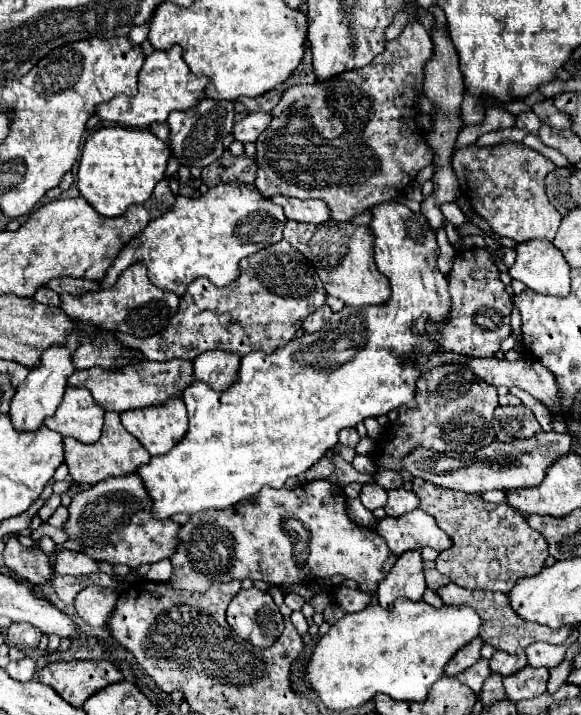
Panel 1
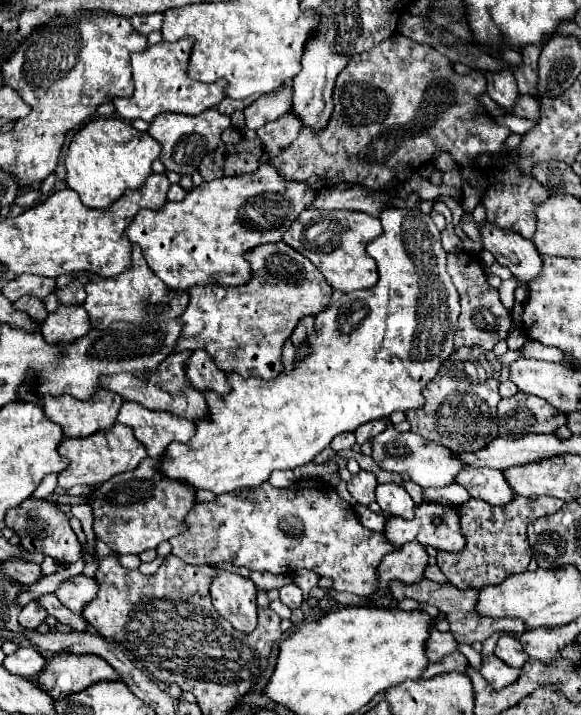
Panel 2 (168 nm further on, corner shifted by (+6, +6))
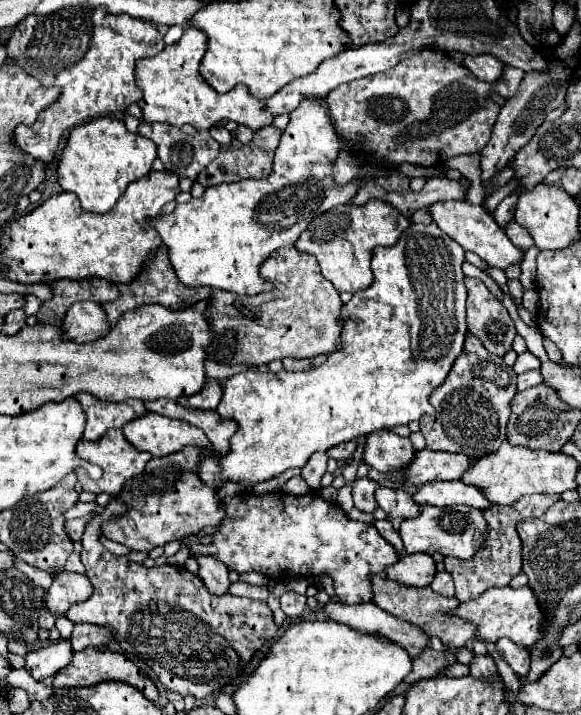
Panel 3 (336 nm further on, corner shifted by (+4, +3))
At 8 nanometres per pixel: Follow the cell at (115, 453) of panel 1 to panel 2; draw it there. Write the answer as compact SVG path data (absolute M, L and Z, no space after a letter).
M118 422L108 430L96 432L94 436L86 436L80 440L66 438L66 440L62 440L58 452L60 452L60 456L68 458L68 462L70 462L68 468L58 474L58 484L62 488L70 488L76 484L88 484L88 486L102 484L120 472L134 470L134 466L138 466L140 460L144 460L148 456L146 448L134 438L132 430Z

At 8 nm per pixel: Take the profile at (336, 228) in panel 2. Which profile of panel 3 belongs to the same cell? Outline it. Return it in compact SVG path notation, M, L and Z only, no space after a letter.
M370 199L364 205L338 205L328 213L322 213L308 225L308 229L296 241L296 249L312 253L318 259L322 275L338 289L356 293L372 285L374 275L370 269L372 251L378 245L390 247L396 245L400 235L410 227L410 219L404 217L396 207L388 205L386 201Z

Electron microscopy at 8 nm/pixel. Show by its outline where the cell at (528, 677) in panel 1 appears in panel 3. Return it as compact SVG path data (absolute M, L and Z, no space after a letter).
M474 655L468 667L470 667L470 675L480 677L480 679L488 679L496 673L496 663L490 655Z

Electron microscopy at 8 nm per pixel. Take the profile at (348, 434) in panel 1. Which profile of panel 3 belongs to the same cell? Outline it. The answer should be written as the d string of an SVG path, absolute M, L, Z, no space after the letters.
M348 441L348 443L342 443L342 445L336 445L336 447L328 449L326 453L328 453L328 457L332 457L332 459L336 459L336 461L348 463L350 457L352 457L352 453L356 451L356 445L358 445L356 441Z

